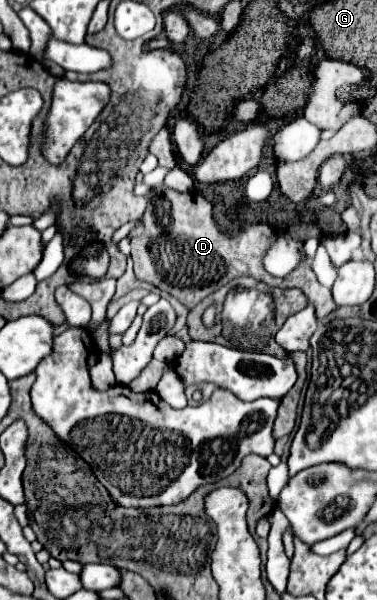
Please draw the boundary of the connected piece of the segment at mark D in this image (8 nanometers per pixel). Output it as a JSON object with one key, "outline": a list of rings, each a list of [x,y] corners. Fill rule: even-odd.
{"outline":[[[155,187],[149,199],[151,207],[147,207],[143,215],[143,225],[131,231],[131,257],[135,261],[135,275],[137,279],[147,281],[161,291],[171,293],[187,309],[193,309],[203,297],[243,275],[265,281],[271,287],[299,287],[315,307],[319,319],[337,309],[331,289],[317,283],[309,261],[283,279],[265,271],[263,255],[277,239],[276,231],[269,225],[249,225],[235,235],[223,235],[211,219],[211,203],[201,193],[195,197],[195,193],[179,193],[173,189]]]}

